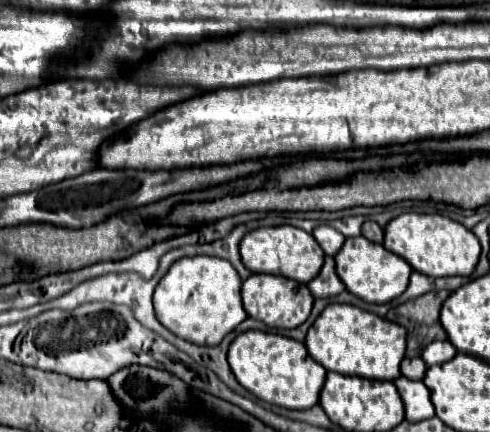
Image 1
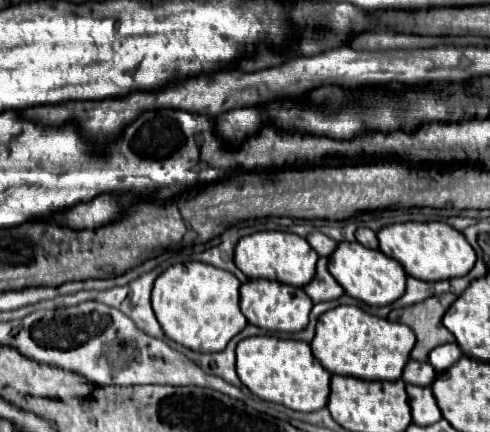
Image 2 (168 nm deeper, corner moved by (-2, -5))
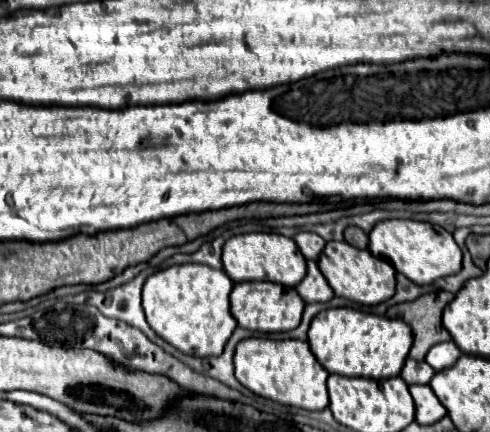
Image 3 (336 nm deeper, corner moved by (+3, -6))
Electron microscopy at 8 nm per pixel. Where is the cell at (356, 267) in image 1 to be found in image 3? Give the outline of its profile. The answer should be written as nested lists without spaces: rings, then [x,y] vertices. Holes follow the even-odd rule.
[[[328,242],[324,252],[318,258],[318,268],[324,274],[326,282],[334,290],[336,296],[360,302],[360,304],[380,304],[394,296],[396,286],[396,270],[384,258],[372,256],[370,250],[358,250],[346,242]]]

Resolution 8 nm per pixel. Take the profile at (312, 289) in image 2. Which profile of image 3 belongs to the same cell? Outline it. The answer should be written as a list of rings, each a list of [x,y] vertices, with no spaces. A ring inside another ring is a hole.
[[[308,260],[308,274],[296,286],[296,292],[302,296],[304,302],[328,302],[334,298],[334,292],[332,288],[328,288],[328,282],[318,270],[316,260]]]

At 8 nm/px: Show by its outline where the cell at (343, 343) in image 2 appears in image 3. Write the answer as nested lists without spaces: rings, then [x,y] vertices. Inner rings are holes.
[[[330,308],[312,320],[308,344],[316,360],[320,360],[330,374],[382,380],[400,374],[412,346],[412,330],[400,318],[376,316],[352,308]]]

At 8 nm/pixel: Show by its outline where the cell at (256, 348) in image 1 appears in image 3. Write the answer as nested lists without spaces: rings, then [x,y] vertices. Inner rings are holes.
[[[242,340],[236,346],[234,366],[238,382],[258,396],[304,410],[324,410],[328,406],[328,372],[320,366],[320,362],[310,352],[310,346],[304,340]]]

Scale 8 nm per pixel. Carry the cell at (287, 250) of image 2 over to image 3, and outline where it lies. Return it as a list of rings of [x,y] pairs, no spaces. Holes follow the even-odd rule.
[[[242,234],[230,238],[222,248],[222,264],[224,272],[232,282],[248,282],[248,280],[270,280],[284,286],[296,286],[306,272],[306,260],[300,256],[296,242],[282,234]]]

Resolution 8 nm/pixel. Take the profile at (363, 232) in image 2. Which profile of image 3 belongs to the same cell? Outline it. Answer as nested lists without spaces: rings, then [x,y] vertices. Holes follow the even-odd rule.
[[[348,226],[344,230],[344,240],[354,248],[368,248],[368,236],[358,226]]]

